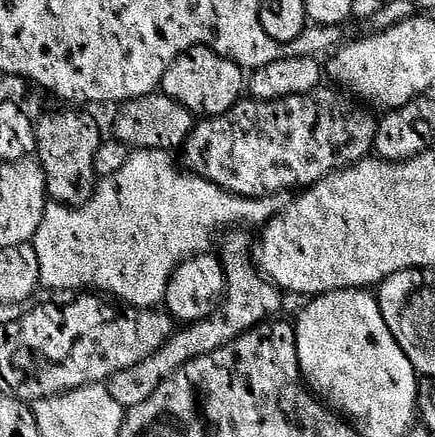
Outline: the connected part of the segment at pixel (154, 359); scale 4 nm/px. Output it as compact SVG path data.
M246 230L227 231L221 241L223 244L220 259L222 268L226 272L226 294L222 297L217 310L206 320L179 327L167 344L160 350L156 350L156 354L110 377L108 381L110 393L112 398L116 398L116 402L120 402L122 409L137 410L144 401L152 398L152 394L156 394L156 390L169 376L176 374L176 370L180 370L188 362L204 354L212 354L220 350L229 340L235 340L236 337L250 328L255 328L267 318L277 317L281 313L278 311L282 308L283 293L273 280L260 271L255 253L254 256L250 253L250 236L242 231Z

